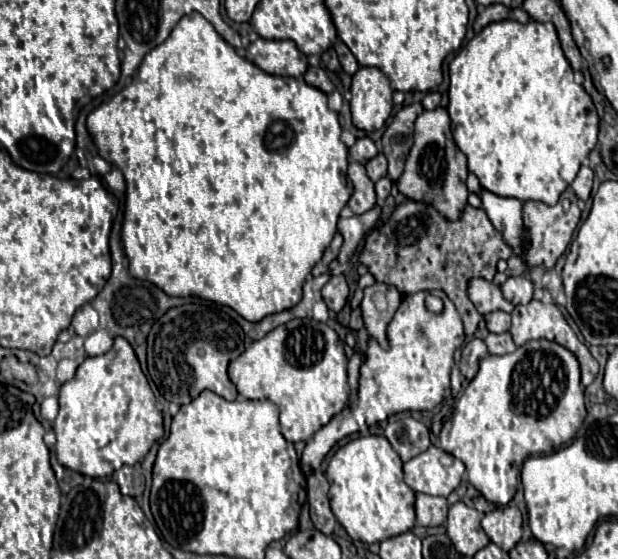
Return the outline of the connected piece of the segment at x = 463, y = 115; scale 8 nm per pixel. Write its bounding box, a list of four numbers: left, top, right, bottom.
[450,20,598,204]

